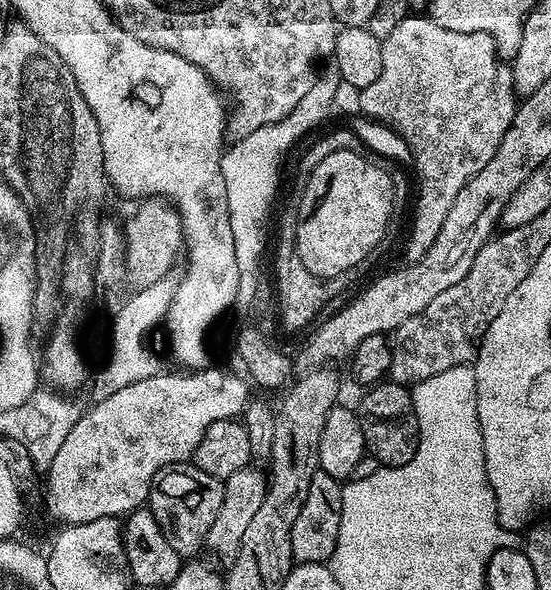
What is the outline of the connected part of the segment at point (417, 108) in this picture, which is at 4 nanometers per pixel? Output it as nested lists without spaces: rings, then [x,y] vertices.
[[[408,16],[381,41],[381,76],[369,88],[358,91],[357,98],[366,117],[390,126],[411,150],[413,167],[419,173],[419,199],[415,202],[407,254],[408,259],[418,260],[425,256],[437,232],[441,232],[441,224],[445,224],[457,192],[493,158],[515,115],[517,95],[511,84],[510,69],[499,66],[501,55],[485,32],[453,32],[441,28],[429,16]]]

